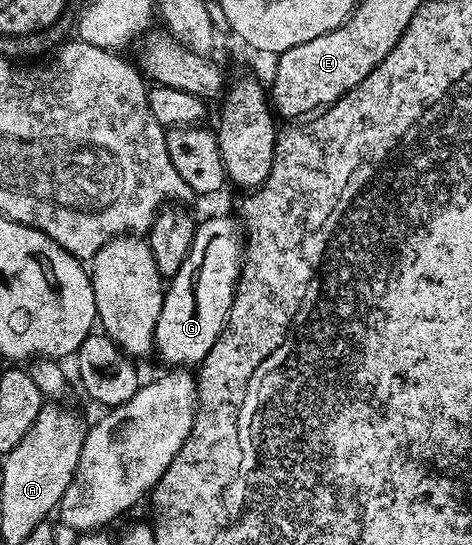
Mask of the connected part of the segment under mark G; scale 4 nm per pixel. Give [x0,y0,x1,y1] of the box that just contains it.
[153,216,243,366]

